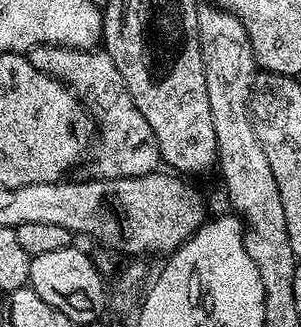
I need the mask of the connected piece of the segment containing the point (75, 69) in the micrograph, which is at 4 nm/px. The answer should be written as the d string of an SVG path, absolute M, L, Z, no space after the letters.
M37 45L28 50L27 56L33 67L64 81L88 109L99 138L91 149L94 178L110 181L158 172L162 160L155 131L151 131L151 123L147 123L139 107L135 107L135 99L131 99L131 91L127 91L127 83L123 75L119 75L115 59L111 59L104 48L68 49L62 45Z

